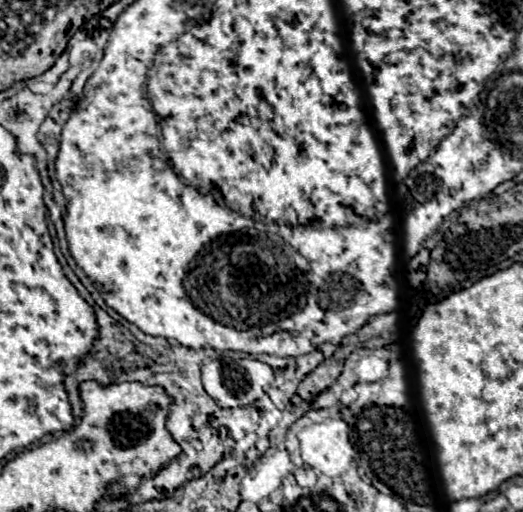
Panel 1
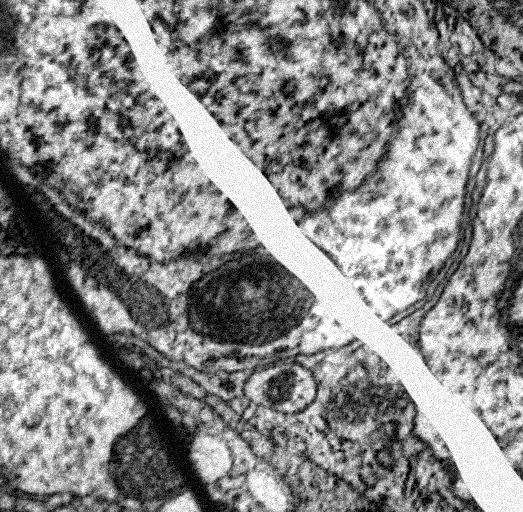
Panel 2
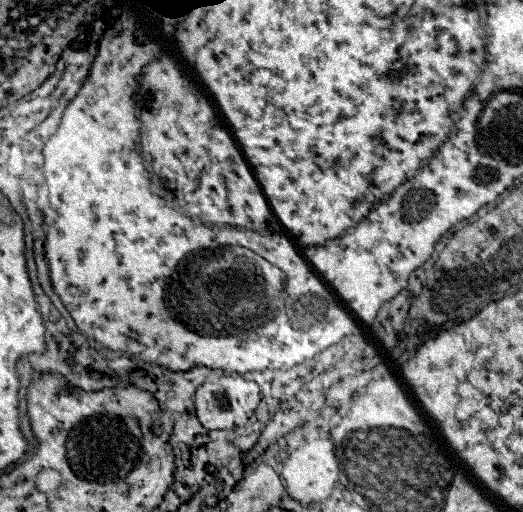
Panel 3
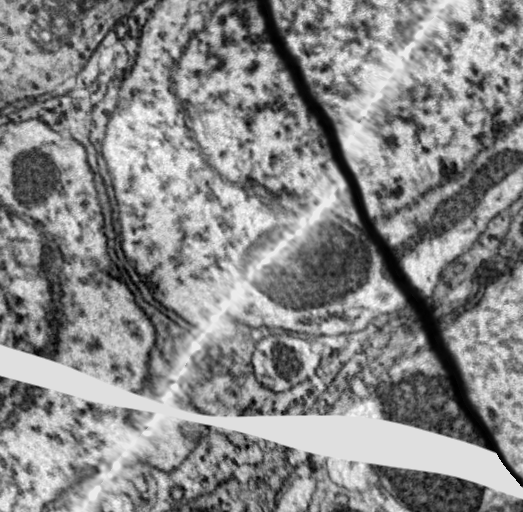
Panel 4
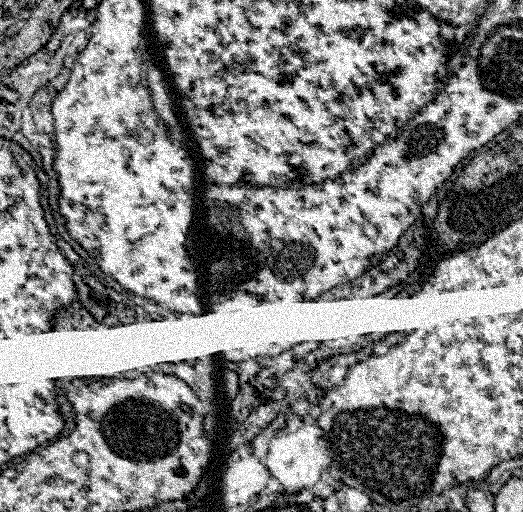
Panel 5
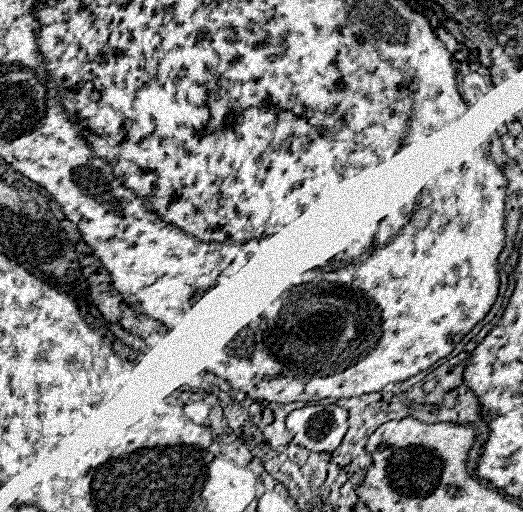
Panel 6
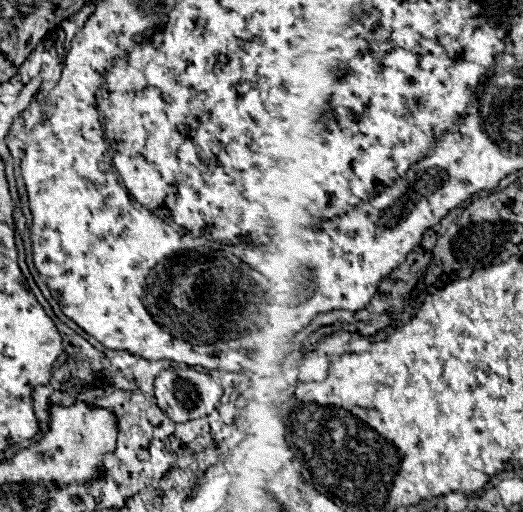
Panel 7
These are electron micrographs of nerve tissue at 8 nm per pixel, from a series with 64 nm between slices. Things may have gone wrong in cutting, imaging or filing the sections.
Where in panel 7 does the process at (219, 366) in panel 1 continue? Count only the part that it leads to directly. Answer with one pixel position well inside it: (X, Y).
(184, 395)

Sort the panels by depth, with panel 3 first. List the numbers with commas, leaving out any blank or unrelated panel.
3, 5, 6, 1, 7, 4, 2

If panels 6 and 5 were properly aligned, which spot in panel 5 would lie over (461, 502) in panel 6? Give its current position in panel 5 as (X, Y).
(89, 456)

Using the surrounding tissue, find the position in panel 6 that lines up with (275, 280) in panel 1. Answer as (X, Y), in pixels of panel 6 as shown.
(294, 329)

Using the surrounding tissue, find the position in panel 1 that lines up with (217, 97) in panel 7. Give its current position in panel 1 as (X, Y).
(269, 78)

